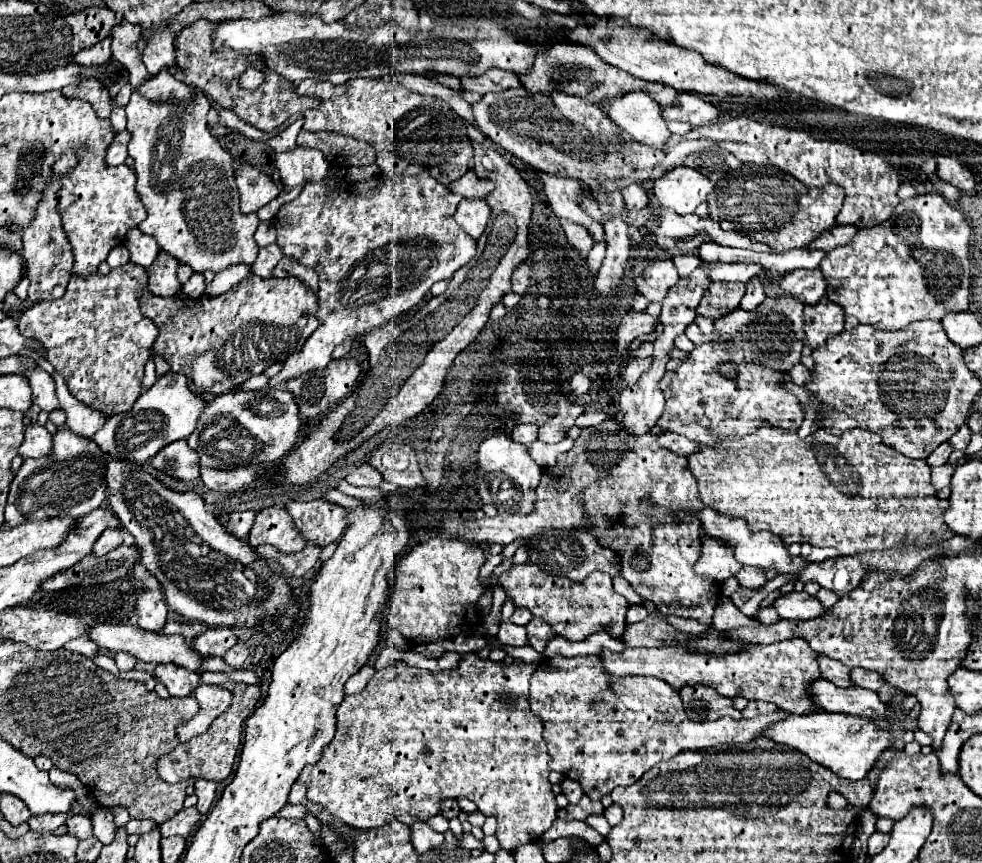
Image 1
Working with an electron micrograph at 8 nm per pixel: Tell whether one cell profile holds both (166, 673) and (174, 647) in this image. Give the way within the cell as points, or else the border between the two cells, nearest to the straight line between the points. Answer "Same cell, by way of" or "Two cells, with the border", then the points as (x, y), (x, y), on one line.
Two cells, with the border (158, 664), (177, 664), (182, 666), (182, 668), (187, 668), (190, 669), (192, 672), (197, 672), (198, 674), (200, 674)

